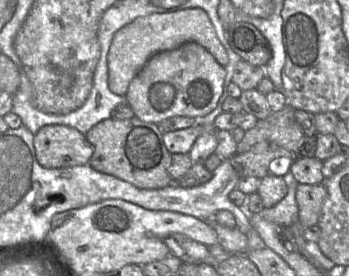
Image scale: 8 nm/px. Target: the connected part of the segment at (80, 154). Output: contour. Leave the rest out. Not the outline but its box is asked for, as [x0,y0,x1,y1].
[33,125,93,168]

